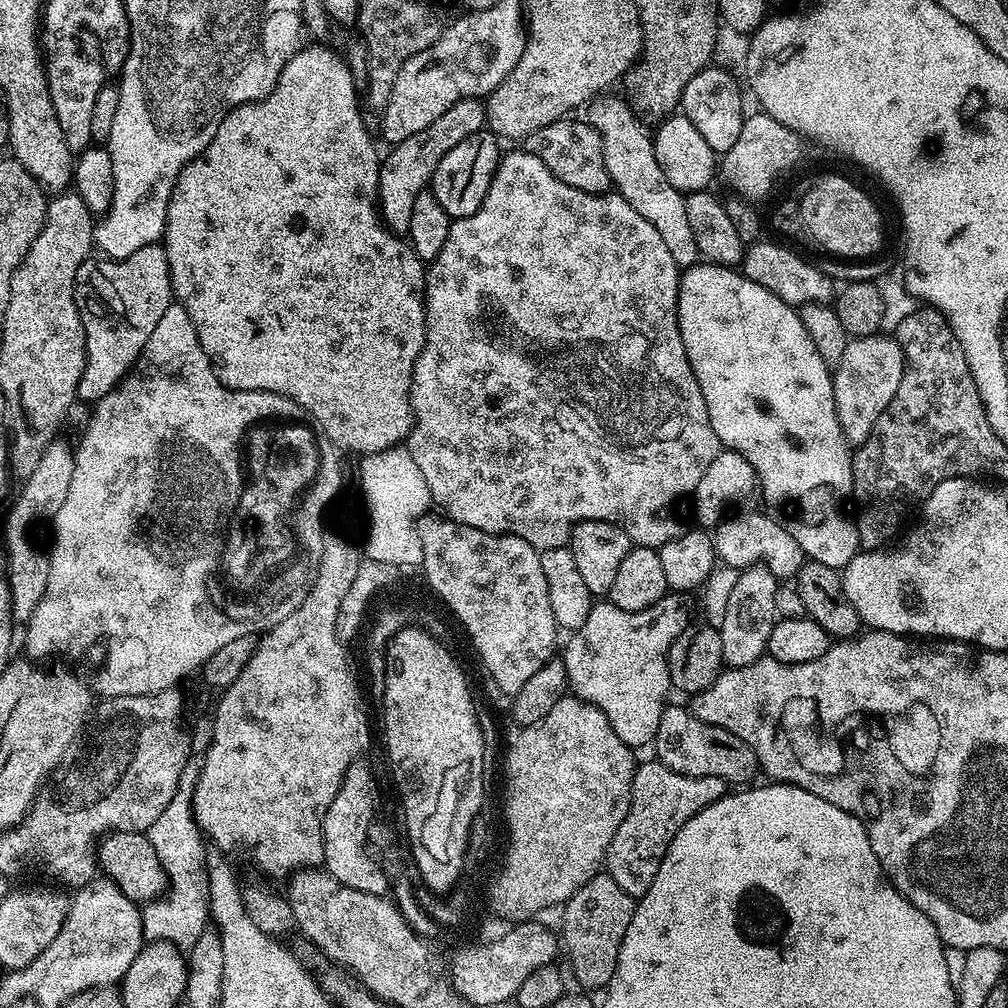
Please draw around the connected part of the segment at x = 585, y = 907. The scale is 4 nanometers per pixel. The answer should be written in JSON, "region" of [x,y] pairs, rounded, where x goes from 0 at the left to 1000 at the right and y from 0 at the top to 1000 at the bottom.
{"region":[[[592,867],[585,875],[581,875],[559,898],[560,929],[558,925],[558,940],[563,943],[563,952],[567,955],[567,964],[576,976],[576,981],[602,981],[605,970],[609,970],[609,958],[613,954],[613,942],[617,938],[617,931],[621,927],[621,919],[625,919],[625,911],[629,911],[631,893],[609,875],[602,867]]]}

